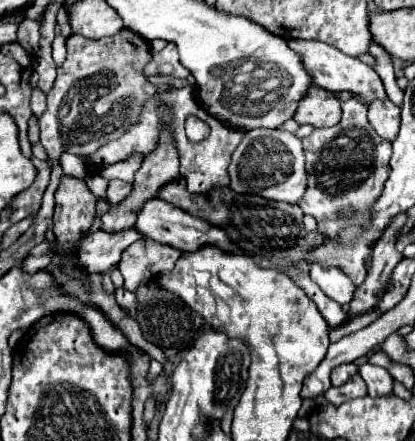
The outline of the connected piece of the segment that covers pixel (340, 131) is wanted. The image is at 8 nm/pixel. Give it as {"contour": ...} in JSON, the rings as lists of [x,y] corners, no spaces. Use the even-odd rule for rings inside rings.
{"contour":[[[352,98],[348,102],[342,102],[342,120],[332,128],[318,128],[310,136],[302,138],[304,154],[306,154],[306,170],[310,174],[308,178],[308,190],[304,198],[298,202],[300,208],[306,214],[316,216],[316,194],[322,194],[320,202],[320,218],[324,218],[324,230],[326,232],[338,232],[338,220],[330,218],[336,214],[336,210],[344,206],[354,206],[362,210],[362,218],[370,218],[370,208],[374,200],[382,194],[386,176],[390,176],[390,142],[382,140],[374,128],[368,124],[366,118],[366,104],[362,104],[358,98]]]}

